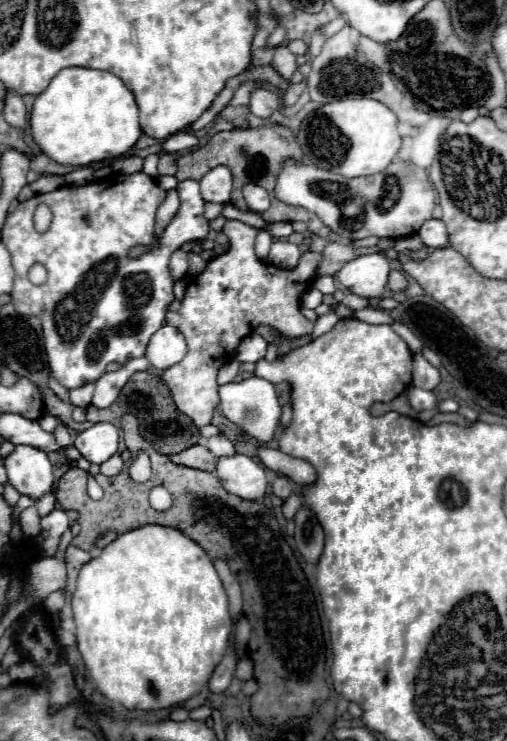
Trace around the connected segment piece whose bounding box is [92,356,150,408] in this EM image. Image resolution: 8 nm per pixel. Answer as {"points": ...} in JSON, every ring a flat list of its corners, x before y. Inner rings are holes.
{"points":[[144,356,140,358,130,358,126,360,116,372,106,372,104,376,100,376,94,384,96,384,96,392,94,392,94,398,92,398,92,404,98,406,98,408,108,408,116,396,120,394,122,386,128,382,128,378,134,374,134,372,140,372,140,370,148,370,148,360]]}

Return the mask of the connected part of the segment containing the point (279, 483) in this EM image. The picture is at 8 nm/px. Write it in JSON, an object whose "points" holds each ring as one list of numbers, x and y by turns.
{"points":[[278,476,278,478,274,480,272,490,274,490,274,494,276,494,278,498,282,498,282,500,286,500,286,498,288,498,288,496,294,492,292,482,290,482,288,478,284,478,284,476]]}

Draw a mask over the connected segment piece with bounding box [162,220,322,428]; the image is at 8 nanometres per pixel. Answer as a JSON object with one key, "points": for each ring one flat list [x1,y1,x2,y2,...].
{"points":[[228,220,222,232,228,236,230,248,224,254,212,258,204,272,188,284,180,310,166,314,166,324,176,326,184,334,188,354,182,362,164,370,162,380,170,388,178,410,192,418,198,428,212,422,214,410,218,406,218,370,228,360,232,360,240,342,250,336,254,328,264,324,278,330,286,338,312,334,312,322,300,312,298,296,302,298,310,284,314,284,322,260,320,252,306,250,302,252,296,268,270,268,256,256,256,228,238,220]]}

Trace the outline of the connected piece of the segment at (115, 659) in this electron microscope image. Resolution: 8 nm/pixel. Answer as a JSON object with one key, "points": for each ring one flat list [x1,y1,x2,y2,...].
{"points":[[146,524,134,530,128,530,120,536,116,536,110,544,106,544,96,558,86,562,80,568,78,574,78,586,72,596,72,612,74,612,74,624,76,624,76,642,78,650,82,654,82,660,86,664,86,672,96,684,96,688,108,698,118,704,122,704,128,710,164,710,178,706,198,694,210,680,216,664,222,660,224,650,230,640,230,630,232,630,232,618,228,612,228,598,222,586,222,580,218,578,218,572,208,558,208,554,186,534,182,534,176,528,170,526,156,526,156,524]]}

